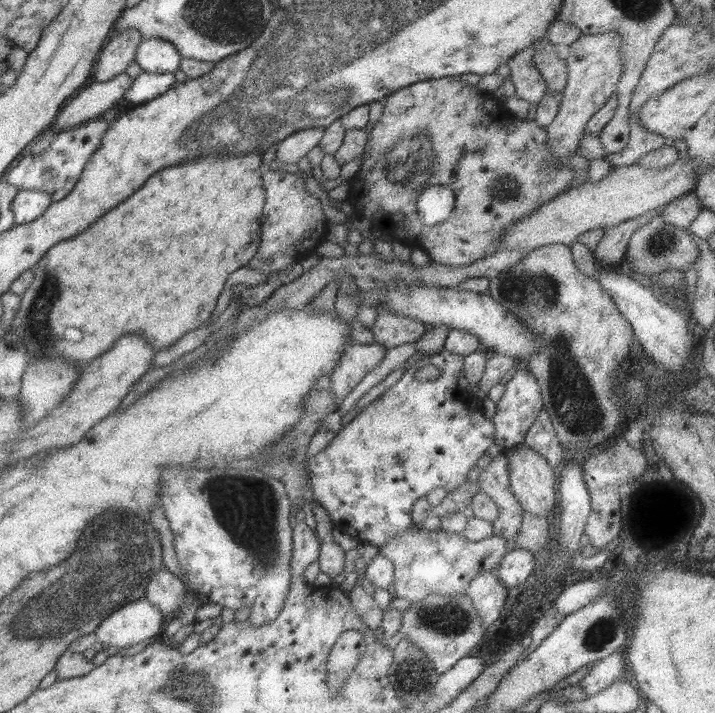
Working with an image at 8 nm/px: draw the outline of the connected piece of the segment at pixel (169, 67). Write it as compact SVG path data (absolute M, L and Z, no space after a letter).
M148 38L137 45L134 61L143 73L163 74L179 71L181 58L170 42Z

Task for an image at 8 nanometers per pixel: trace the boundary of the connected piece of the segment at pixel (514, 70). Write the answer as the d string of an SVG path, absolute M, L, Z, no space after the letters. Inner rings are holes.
M522 54L514 55L507 61L510 80L514 84L514 96L526 100L529 104L537 104L546 93L546 82L541 73Z

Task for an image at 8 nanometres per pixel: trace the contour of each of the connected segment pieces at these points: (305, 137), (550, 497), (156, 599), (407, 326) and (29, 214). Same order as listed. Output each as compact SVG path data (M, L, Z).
M309 127L291 133L276 144L275 159L283 164L297 162L306 156L310 148L318 144L323 133L323 127Z
M523 443L505 452L513 496L525 512L545 517L555 502L555 471L541 454Z
M164 567L156 568L145 587L144 597L166 621L173 617L186 596L186 586L181 579Z
M386 309L379 312L370 328L372 342L387 349L415 342L426 329L425 324Z
M20 190L13 202L11 212L14 224L23 224L35 220L43 211L52 204L51 197L46 192L38 190Z

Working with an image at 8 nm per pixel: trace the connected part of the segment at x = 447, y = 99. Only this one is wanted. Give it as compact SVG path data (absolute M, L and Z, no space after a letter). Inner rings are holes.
M439 77L414 82L413 84L405 86L405 88L389 93L385 97L385 100L383 100L382 114L373 128L371 128L371 131L368 132L368 139L364 146L364 151L362 152L361 164L356 172L357 178L351 182L351 186L349 186L346 192L347 198L345 198L345 203L353 208L356 217L368 218L370 222L389 222L389 220L391 220L391 222L393 222L393 228L395 228L395 224L399 222L399 216L405 218L405 226L409 226L409 230L405 228L405 236L407 236L405 240L409 240L409 244L415 246L415 238L417 238L417 244L425 250L425 254L427 254L433 262L439 262L439 264L452 267L467 266L474 260L479 260L486 254L497 251L496 246L498 245L498 238L502 230L511 226L514 220L516 221L518 218L521 218L530 210L537 209L541 204L549 202L557 193L566 190L569 186L569 182L573 180L574 173L568 164L563 166L548 165L550 150L545 140L545 128L540 127L533 120L523 120L516 117L513 113L505 110L499 100L494 99L494 97L488 93L480 93L473 85L468 85L453 77ZM435 183L449 185L455 196L454 208L445 220L435 223L433 226L425 226L425 224L421 222L422 218L419 216L415 204L422 190L425 190L425 187Z

